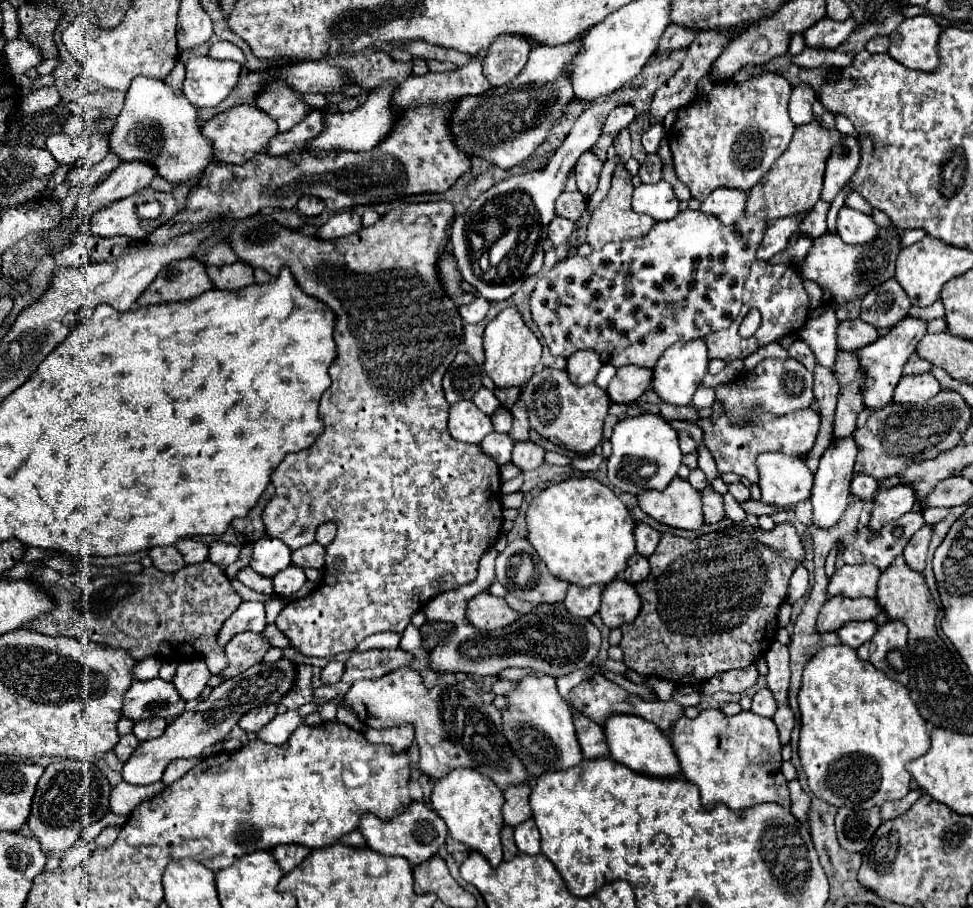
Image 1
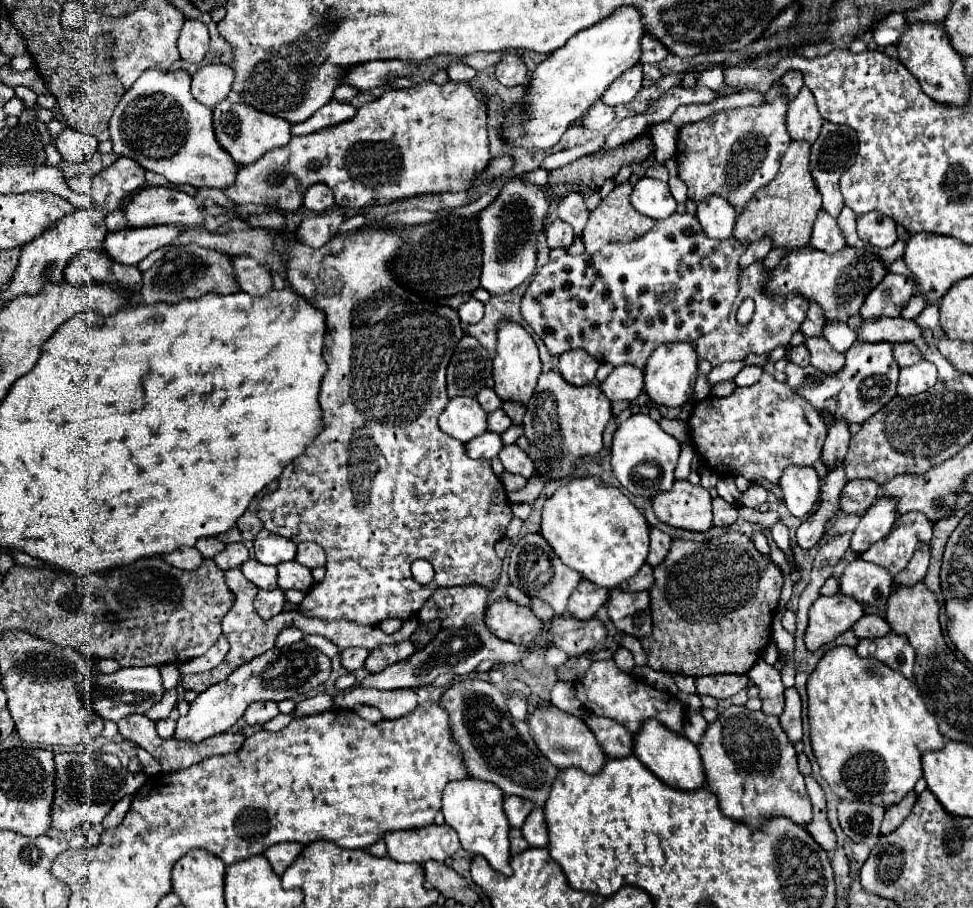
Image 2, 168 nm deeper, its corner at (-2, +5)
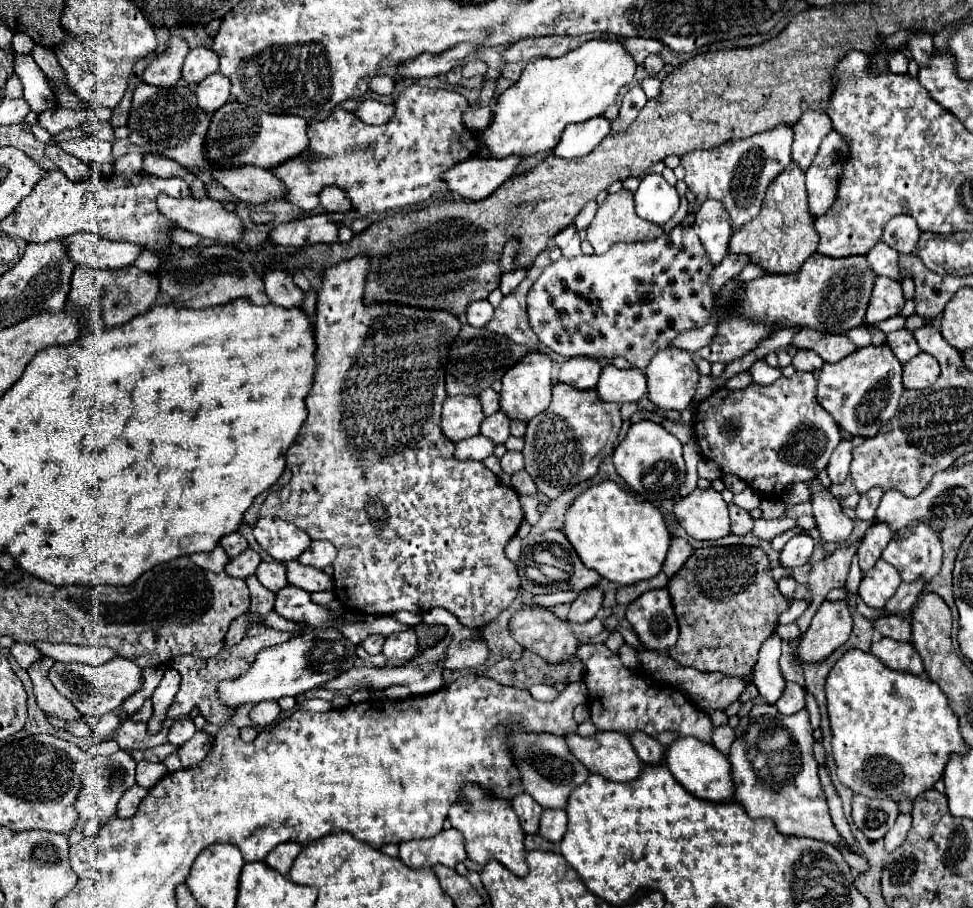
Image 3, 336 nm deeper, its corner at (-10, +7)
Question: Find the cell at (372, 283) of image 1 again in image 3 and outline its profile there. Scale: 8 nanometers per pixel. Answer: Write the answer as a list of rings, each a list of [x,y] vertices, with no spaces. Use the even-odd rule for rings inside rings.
[[[354,257],[352,261],[342,261],[342,265],[334,265],[322,277],[322,289],[318,293],[316,307],[316,373],[312,389],[306,397],[308,419],[304,421],[300,435],[294,445],[286,453],[286,467],[292,471],[292,479],[280,491],[272,491],[260,507],[260,517],[276,517],[294,523],[302,531],[306,531],[312,539],[326,539],[338,549],[338,557],[334,561],[334,587],[338,601],[352,611],[364,615],[392,615],[396,611],[410,613],[426,613],[434,607],[444,607],[454,613],[464,627],[476,629],[484,627],[492,619],[496,619],[518,595],[520,577],[516,563],[512,563],[504,555],[506,543],[516,535],[524,513],[518,503],[518,493],[512,487],[500,483],[500,479],[486,469],[480,461],[456,461],[452,457],[454,443],[450,443],[440,433],[440,405],[446,399],[444,393],[444,361],[448,361],[448,345],[452,345],[452,337],[460,331],[460,321],[448,311],[424,311],[410,309],[402,305],[364,305],[364,281],[368,273],[368,259]]]

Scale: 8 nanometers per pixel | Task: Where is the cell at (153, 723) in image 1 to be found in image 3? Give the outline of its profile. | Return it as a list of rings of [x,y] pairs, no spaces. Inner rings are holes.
[[[180,717],[172,723],[170,731],[168,731],[168,741],[176,747],[182,747],[188,739],[192,739],[192,735],[196,733],[194,721],[190,717]]]

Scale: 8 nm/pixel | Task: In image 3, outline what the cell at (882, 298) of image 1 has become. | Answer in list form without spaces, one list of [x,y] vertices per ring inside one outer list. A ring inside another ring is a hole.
[[[874,277],[874,289],[872,297],[866,309],[866,321],[882,321],[888,317],[894,317],[904,307],[904,295],[902,285],[890,277]]]

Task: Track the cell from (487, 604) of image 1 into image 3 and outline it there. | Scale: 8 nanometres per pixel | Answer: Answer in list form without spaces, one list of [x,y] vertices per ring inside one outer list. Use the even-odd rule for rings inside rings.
[[[522,607],[510,619],[510,633],[526,651],[532,651],[532,653],[540,655],[548,663],[564,663],[564,661],[572,659],[576,655],[576,651],[578,651],[578,645],[580,645],[574,631],[570,629],[570,625],[566,621],[558,619],[548,609]]]

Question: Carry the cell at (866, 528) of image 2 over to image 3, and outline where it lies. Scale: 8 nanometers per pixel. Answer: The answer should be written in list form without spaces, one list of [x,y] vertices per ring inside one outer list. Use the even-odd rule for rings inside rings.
[[[874,523],[866,533],[864,533],[864,539],[858,547],[858,557],[860,557],[860,569],[862,573],[870,571],[876,561],[880,559],[882,551],[886,549],[886,545],[890,543],[890,539],[894,537],[894,533],[888,529],[888,525],[880,525],[880,523]]]

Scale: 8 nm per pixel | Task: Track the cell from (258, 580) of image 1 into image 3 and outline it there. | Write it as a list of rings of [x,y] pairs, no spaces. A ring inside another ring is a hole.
[[[262,561],[262,563],[258,565],[256,577],[258,577],[258,581],[260,581],[266,589],[270,589],[272,593],[278,593],[282,587],[288,585],[284,563],[278,563],[278,561]]]

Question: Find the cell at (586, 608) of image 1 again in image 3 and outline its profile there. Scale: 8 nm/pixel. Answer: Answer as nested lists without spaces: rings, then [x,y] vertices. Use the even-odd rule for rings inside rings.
[[[594,587],[594,589],[586,589],[582,591],[582,595],[572,603],[570,613],[568,613],[568,621],[570,623],[586,623],[590,619],[596,617],[598,609],[602,607],[602,589]]]

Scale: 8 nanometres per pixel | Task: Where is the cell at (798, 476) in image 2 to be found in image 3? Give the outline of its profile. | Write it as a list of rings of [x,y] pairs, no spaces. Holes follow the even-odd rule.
[[[816,479],[810,481],[810,485],[812,485],[812,507],[814,507],[812,515],[822,541],[826,543],[848,541],[854,529],[854,521],[842,511],[840,501],[836,501],[826,487],[822,487]]]

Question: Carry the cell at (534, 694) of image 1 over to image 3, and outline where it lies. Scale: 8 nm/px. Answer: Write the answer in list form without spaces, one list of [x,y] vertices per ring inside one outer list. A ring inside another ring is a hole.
[[[596,733],[592,737],[580,737],[580,735],[572,735],[572,737],[566,737],[572,753],[586,765],[586,769],[590,773],[596,773],[596,775],[602,775],[604,779],[610,779],[610,781],[620,781],[620,783],[626,783],[626,781],[634,781],[642,769],[644,769],[644,763],[642,759],[636,755],[636,749],[632,747],[628,735],[622,735],[622,733]]]

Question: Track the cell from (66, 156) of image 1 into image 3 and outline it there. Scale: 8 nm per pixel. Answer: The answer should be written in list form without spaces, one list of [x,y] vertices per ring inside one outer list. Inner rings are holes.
[[[82,137],[82,139],[70,139],[60,143],[60,147],[78,157],[82,163],[90,165],[100,175],[110,175],[114,169],[114,157],[112,157],[112,145],[108,141],[100,141],[98,137]]]

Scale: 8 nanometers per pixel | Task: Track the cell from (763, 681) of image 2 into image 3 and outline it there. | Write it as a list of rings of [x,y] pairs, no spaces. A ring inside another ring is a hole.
[[[786,683],[782,697],[776,701],[776,707],[782,715],[794,715],[796,711],[804,709],[806,705],[806,691],[798,683]]]

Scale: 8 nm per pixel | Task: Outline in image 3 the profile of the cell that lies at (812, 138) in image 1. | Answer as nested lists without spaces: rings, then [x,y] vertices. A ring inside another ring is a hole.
[[[792,163],[768,187],[760,215],[732,233],[728,251],[736,255],[748,255],[750,261],[760,265],[768,275],[782,275],[782,273],[798,273],[804,261],[812,253],[816,253],[816,245],[818,245],[818,233],[814,229],[814,217],[808,211],[804,171]]]

